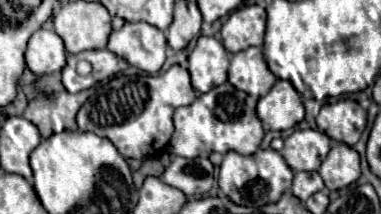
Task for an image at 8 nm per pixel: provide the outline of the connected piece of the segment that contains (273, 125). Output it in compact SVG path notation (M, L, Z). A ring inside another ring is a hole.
M278 79L270 93L258 101L256 113L265 132L284 131L304 119L304 105L292 83Z

